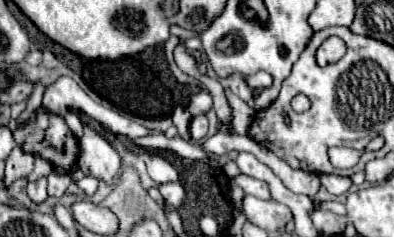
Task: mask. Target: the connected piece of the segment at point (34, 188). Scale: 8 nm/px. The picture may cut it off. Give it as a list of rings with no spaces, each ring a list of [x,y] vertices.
[[[42,178],[38,182],[28,182],[26,192],[28,192],[28,196],[30,196],[30,200],[34,204],[42,204],[48,198],[48,194],[46,194],[46,178]]]

